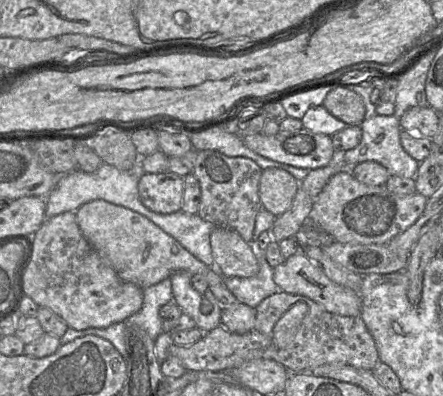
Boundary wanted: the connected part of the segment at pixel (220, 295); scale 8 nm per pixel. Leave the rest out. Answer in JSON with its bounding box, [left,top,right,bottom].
[75,200,239,310]

